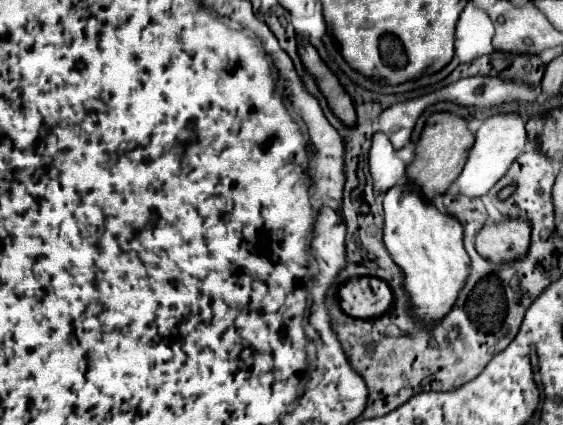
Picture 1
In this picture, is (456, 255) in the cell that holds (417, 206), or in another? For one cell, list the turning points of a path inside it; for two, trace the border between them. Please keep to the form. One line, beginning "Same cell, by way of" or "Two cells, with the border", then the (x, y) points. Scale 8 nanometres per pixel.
Same cell, by way of (440, 241), (453, 256)

